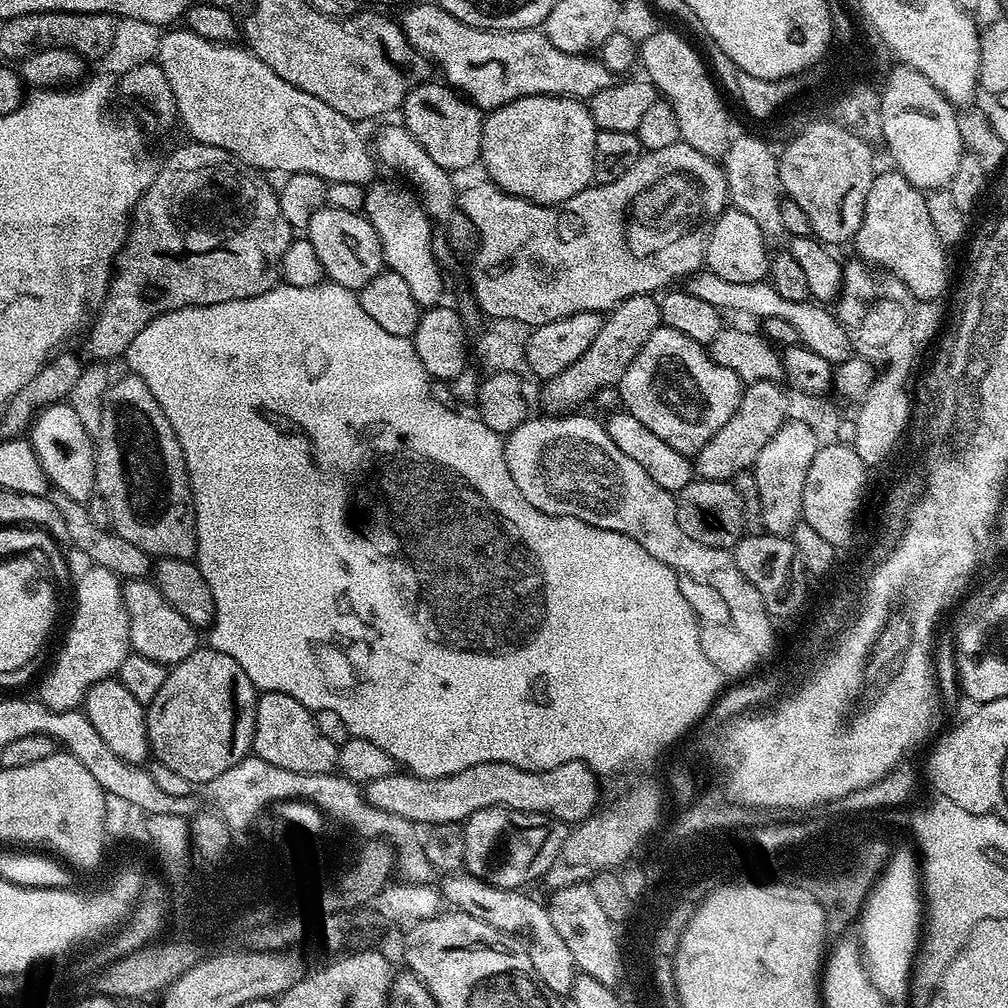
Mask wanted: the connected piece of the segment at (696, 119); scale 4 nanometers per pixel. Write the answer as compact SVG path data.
M659 28L639 45L638 58L641 67L644 66L646 70L647 79L655 85L659 95L670 103L676 116L676 122L678 122L680 140L692 146L694 150L698 150L700 154L706 154L707 157L715 160L723 159L732 141L730 120L723 100L725 97L711 76L707 63L702 62L699 54L684 37L672 30L665 30L665 28Z

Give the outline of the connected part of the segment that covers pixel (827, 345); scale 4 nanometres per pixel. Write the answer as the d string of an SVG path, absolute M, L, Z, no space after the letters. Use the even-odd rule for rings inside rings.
M701 270L687 281L686 291L694 294L694 298L702 298L710 302L710 306L728 312L741 312L744 316L757 316L757 321L766 318L783 318L790 322L794 330L798 330L800 341L804 347L814 350L814 354L822 354L822 358L839 362L847 360L852 352L852 343L848 340L846 330L831 311L828 312L823 303L813 302L811 299L802 302L790 302L782 298L778 290L767 279L758 282L726 282L726 278L718 278L718 274Z

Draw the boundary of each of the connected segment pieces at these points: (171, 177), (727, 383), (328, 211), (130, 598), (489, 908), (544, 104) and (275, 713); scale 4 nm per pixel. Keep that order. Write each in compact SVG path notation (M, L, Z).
M187 142L181 148L176 148L156 169L156 177L154 182L150 182L150 186L142 194L140 201L136 203L130 217L128 225L128 238L124 241L123 248L120 249L119 256L114 261L114 271L111 273L108 282L108 292L98 305L100 313L91 321L92 333L88 336L88 344L92 348L96 348L95 359L100 362L109 362L115 356L123 357L127 353L130 342L134 342L134 338L140 333L151 320L158 318L167 312L174 310L182 310L190 306L210 306L211 304L221 304L222 302L234 302L242 298L254 298L258 294L266 294L272 288L277 287L281 283L282 258L286 254L286 250L291 246L294 239L294 229L290 226L290 222L286 222L286 218L282 218L282 206L277 189L272 188L272 184L267 175L258 168L251 168L246 162L242 162L234 154L230 154L226 150L222 150L213 144L198 144L195 142Z
M663 326L656 328L646 339L629 368L622 374L618 387L621 405L627 412L634 414L634 418L638 418L638 422L642 422L642 426L649 428L653 434L658 434L662 442L674 446L674 450L689 458L695 458L702 446L706 446L706 442L710 442L710 438L714 438L714 434L718 434L718 430L730 422L730 418L740 408L742 395L742 381L738 374L734 374L734 370L718 366L718 362L709 356L707 347L694 342L694 338L686 338L686 334L678 334L678 330Z
M322 207L318 214L314 214L314 218L310 218L306 239L318 253L325 277L338 286L359 290L366 286L366 282L370 282L370 278L385 271L382 242L379 241L374 226L360 212Z
M151 579L125 580L122 587L124 589L124 605L130 618L130 642L132 652L142 658L154 658L154 662L165 666L171 666L182 662L198 646L198 630L162 594L152 583Z
M448 874L442 880L438 888L449 905L516 937L527 950L542 982L556 995L566 996L571 993L578 969L569 947L556 931L549 907L545 903L540 904L526 895L525 891L494 887L471 874Z
M568 96L518 97L485 115L479 163L484 164L488 171L485 172L487 179L512 196L521 196L535 204L561 204L593 183L594 138L597 131L583 99Z
M265 692L256 702L256 725L252 739L252 752L260 756L270 766L282 766L282 770L298 770L298 774L322 774L336 768L336 750L338 745L330 742L322 730L318 730L318 722L311 708L302 706L298 698L290 698L290 694Z

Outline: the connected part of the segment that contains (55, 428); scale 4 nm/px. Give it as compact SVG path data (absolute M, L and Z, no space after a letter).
M67 402L41 408L36 419L32 421L30 439L34 454L38 454L38 462L42 462L42 470L55 491L81 502L93 499L96 492L94 440Z

